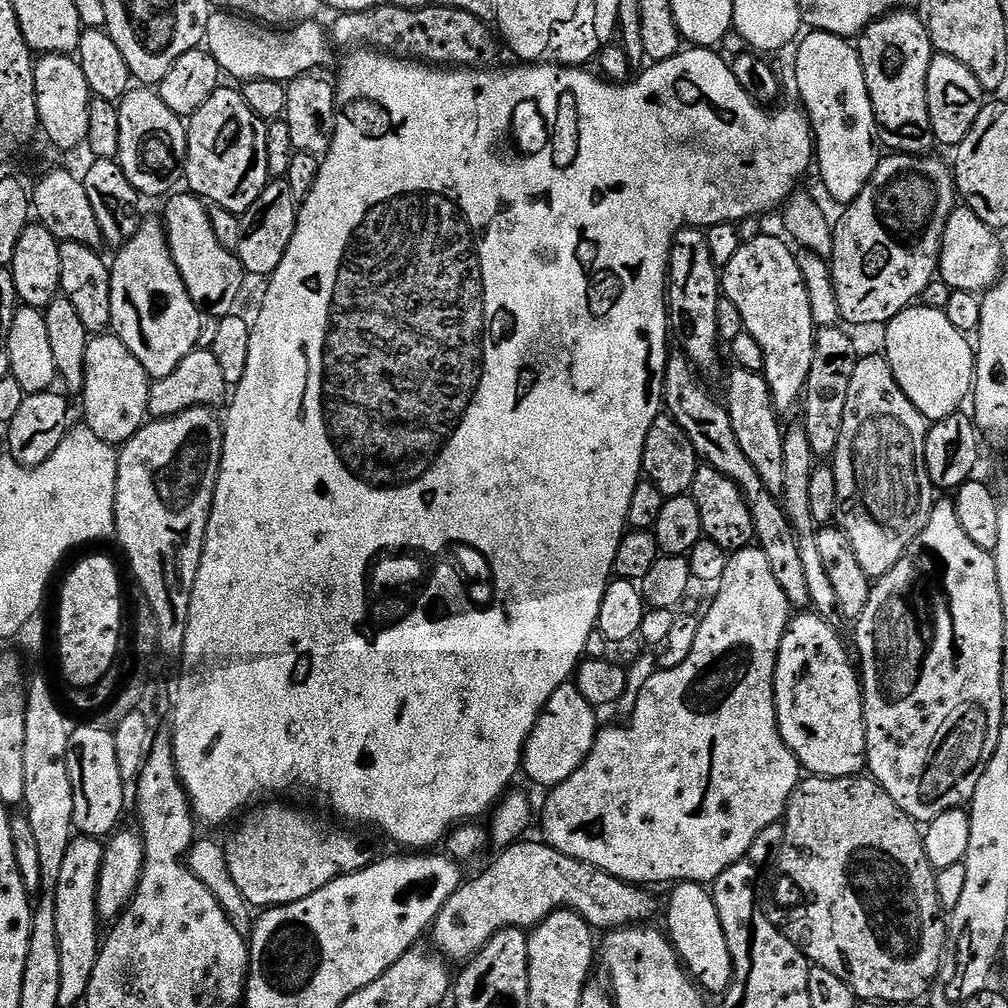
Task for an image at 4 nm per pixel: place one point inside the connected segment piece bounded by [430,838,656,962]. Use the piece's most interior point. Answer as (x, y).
(530, 880)

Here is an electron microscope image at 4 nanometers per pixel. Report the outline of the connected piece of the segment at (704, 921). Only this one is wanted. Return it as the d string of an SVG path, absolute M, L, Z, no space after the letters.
M680 882L669 892L672 893L668 896L666 935L672 941L672 947L675 948L688 975L705 993L727 992L734 978L734 962L730 958L730 946L726 946L722 918L718 918L718 906L711 891L703 884Z

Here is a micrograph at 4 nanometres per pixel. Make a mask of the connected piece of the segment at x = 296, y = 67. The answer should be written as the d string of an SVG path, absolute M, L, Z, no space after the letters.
M227 10L213 11L208 20L206 50L218 62L221 73L233 76L239 82L250 80L279 80L287 82L301 74L311 73L328 56L329 41L319 23L297 24L281 42L271 27L249 22L245 17Z

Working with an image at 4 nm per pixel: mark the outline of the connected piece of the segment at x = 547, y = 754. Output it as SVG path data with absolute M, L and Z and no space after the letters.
M575 683L558 686L558 690L554 690L550 702L536 720L528 741L524 743L523 775L528 775L534 783L541 784L544 790L551 790L557 784L566 782L566 778L570 778L570 774L574 774L574 770L578 770L578 766L586 762L594 746L598 731L596 716L597 709L586 702L586 698L582 698Z

